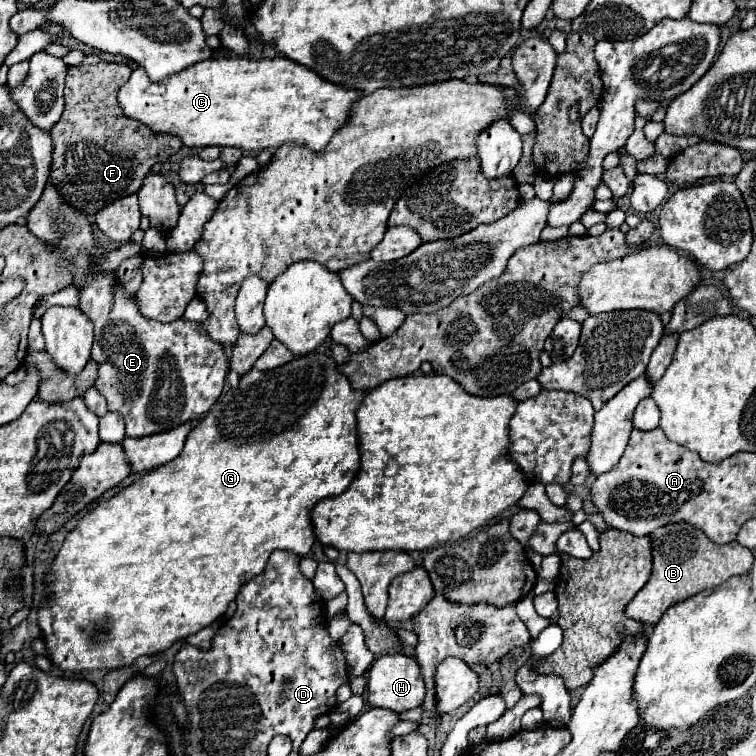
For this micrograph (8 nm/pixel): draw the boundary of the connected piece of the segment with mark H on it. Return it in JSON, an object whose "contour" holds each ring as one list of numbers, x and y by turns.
{"contour":[[389,653,373,661,369,669,369,679,367,679,367,701,373,707,385,707,401,713,405,709,415,709,423,705,423,699,425,699,425,683,423,683,419,665,413,657,403,653,393,653,393,655]]}

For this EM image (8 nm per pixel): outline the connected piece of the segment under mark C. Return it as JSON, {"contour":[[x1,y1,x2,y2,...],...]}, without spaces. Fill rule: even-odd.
{"contour":[[283,55,273,59,209,59,165,83,149,81,145,69,137,65,131,79,119,89,123,113,139,119,155,133,173,133,189,147,229,145,245,151,293,143,321,153,335,131,349,121,347,115,359,97,359,91,325,83]]}

